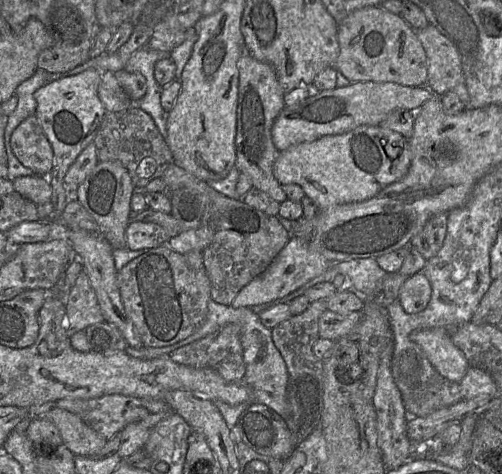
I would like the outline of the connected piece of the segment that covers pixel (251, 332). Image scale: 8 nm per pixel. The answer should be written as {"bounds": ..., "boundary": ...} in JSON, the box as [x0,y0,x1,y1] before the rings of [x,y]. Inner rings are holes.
{"bounds":[124,299,288,419],"boundary":[[[210,299],[208,302],[207,316],[203,325],[187,338],[163,347],[143,346],[141,348],[134,348],[127,346],[124,348],[124,351],[130,356],[139,359],[152,359],[162,355],[169,355],[174,350],[212,334],[221,327],[231,323],[238,324],[242,328],[240,341],[243,347],[243,360],[246,366],[242,384],[250,389],[255,402],[264,404],[285,419],[288,415],[288,401],[286,396],[288,383],[287,366],[280,351],[272,340],[272,329],[267,328],[261,322],[258,314],[250,309],[250,307],[234,308],[231,305],[223,305]]]}

